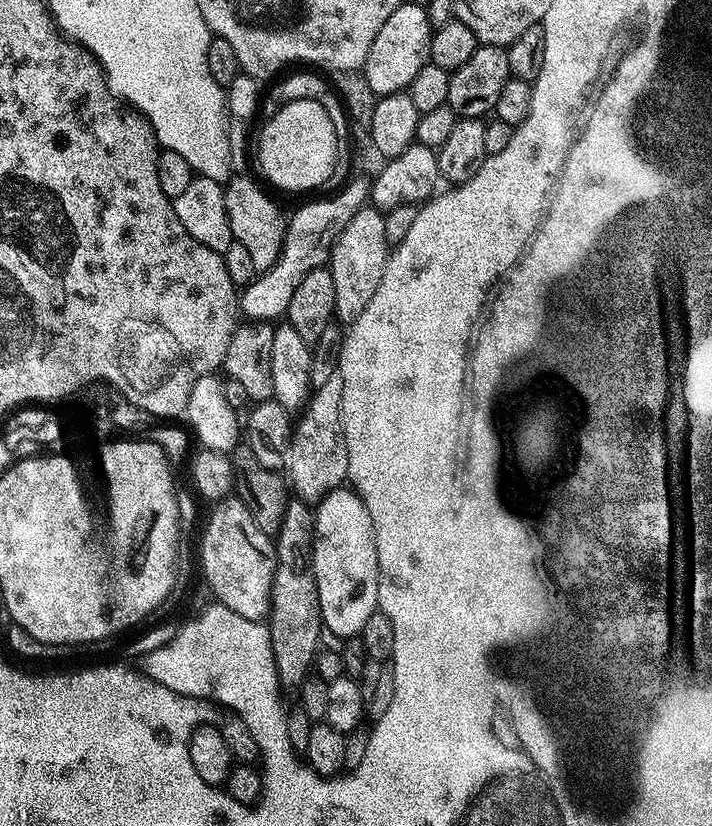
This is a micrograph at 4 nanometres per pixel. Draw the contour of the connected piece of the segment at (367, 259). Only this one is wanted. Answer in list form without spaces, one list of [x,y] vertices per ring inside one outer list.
[[[371,206],[360,208],[332,246],[330,271],[334,278],[334,316],[337,321],[341,320],[341,325],[352,324],[364,313],[370,298],[374,298],[378,290],[378,282],[382,282],[382,274],[386,270],[390,255],[383,226],[384,215],[383,211]]]

